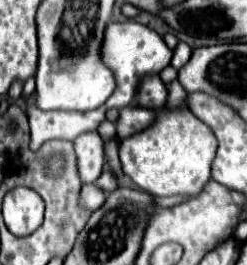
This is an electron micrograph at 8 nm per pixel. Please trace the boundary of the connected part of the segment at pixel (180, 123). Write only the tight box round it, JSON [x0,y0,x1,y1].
[119,106,217,196]

